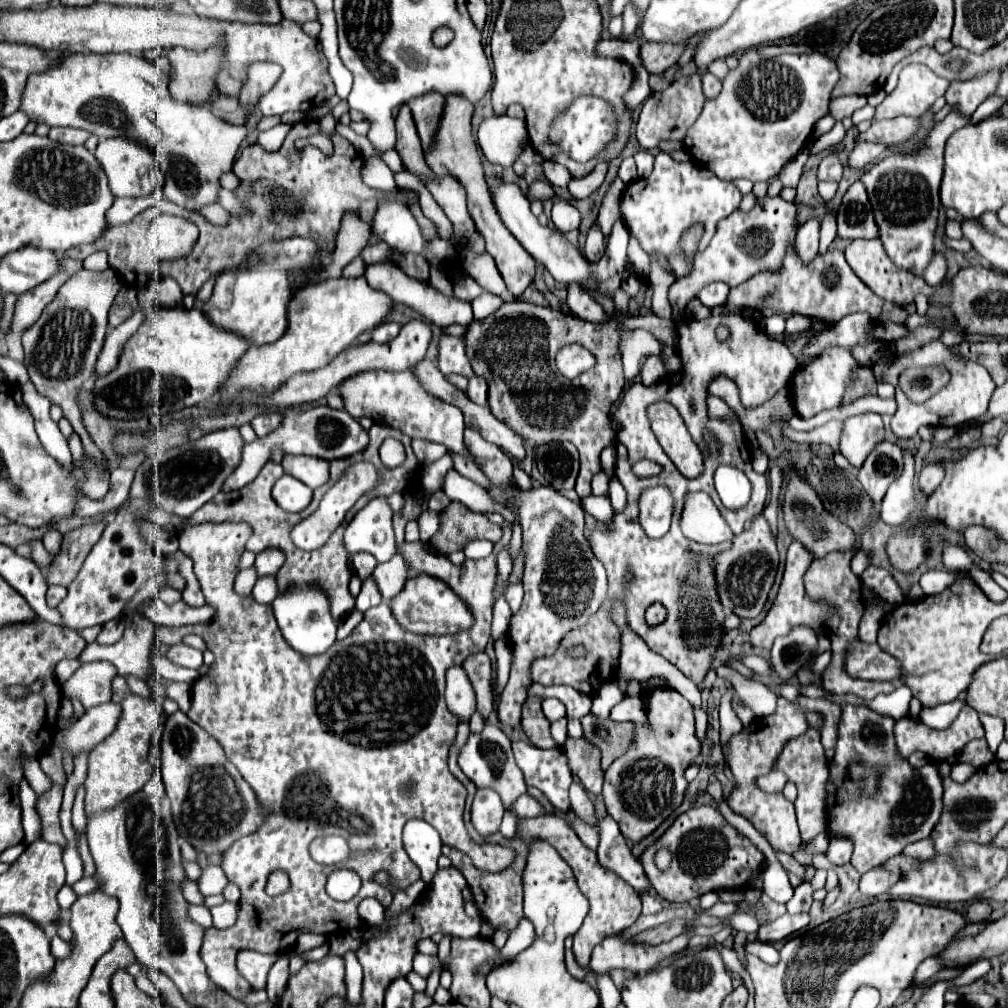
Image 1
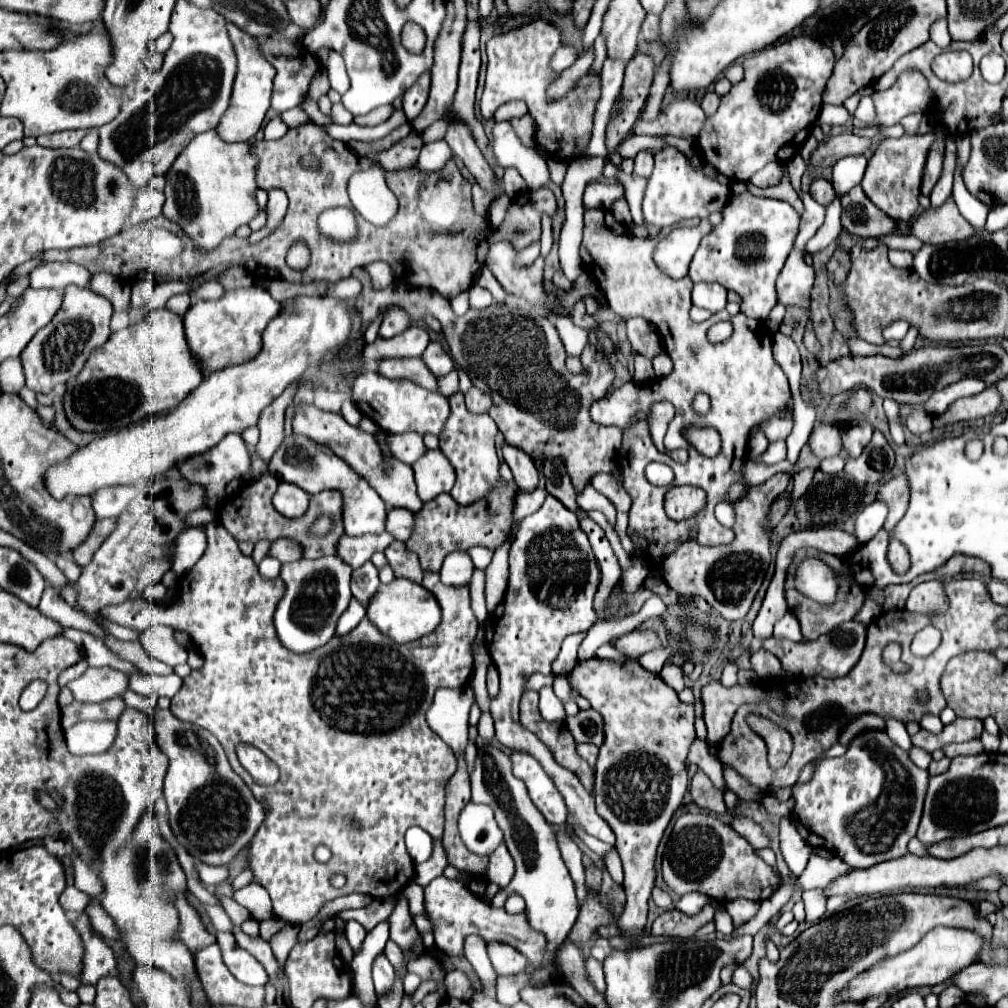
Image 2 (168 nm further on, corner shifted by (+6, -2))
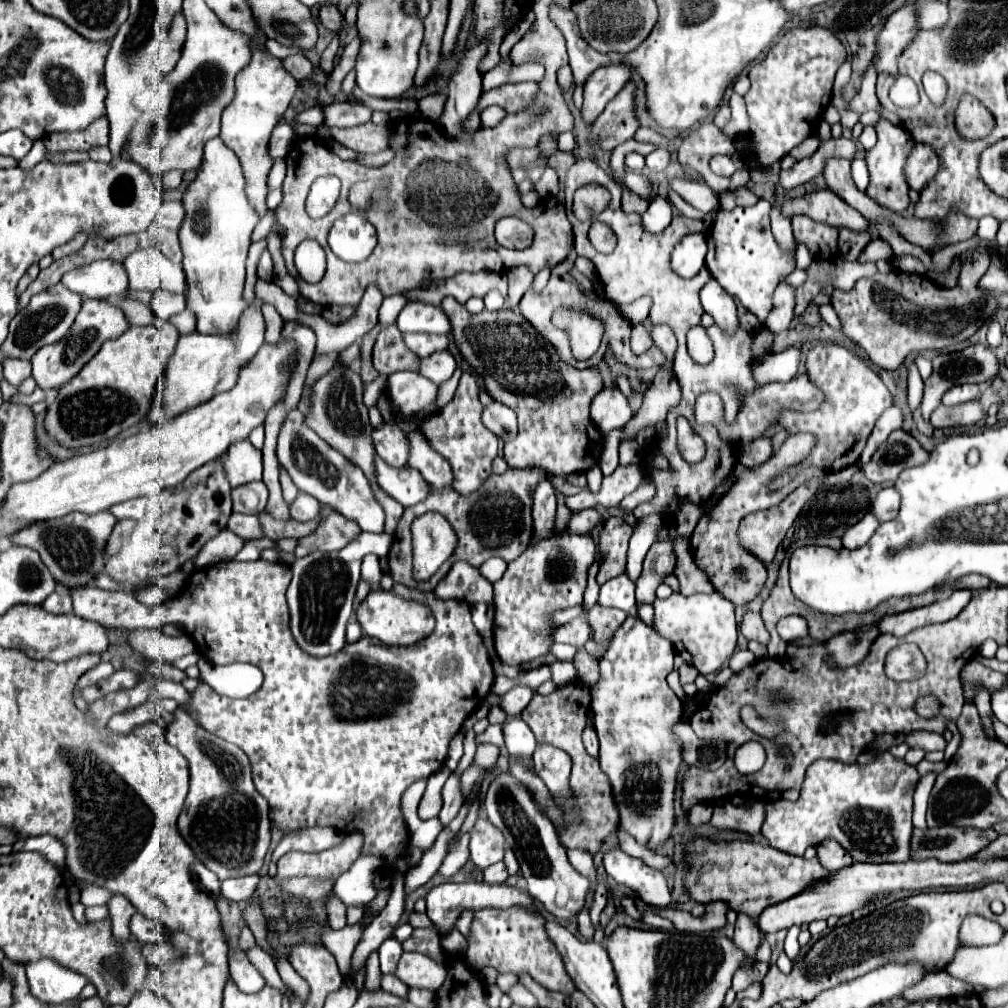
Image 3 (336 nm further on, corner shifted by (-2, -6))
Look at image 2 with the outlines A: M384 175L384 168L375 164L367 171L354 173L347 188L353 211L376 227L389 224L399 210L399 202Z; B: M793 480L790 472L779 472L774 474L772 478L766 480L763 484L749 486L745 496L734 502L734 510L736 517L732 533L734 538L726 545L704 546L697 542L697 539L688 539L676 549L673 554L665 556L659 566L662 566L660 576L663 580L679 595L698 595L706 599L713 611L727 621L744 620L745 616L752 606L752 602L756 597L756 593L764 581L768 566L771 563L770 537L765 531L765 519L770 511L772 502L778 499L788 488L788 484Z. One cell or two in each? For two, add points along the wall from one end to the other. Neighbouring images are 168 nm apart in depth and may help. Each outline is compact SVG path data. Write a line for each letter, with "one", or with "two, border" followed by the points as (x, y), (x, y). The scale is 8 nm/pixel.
A: one
B: one

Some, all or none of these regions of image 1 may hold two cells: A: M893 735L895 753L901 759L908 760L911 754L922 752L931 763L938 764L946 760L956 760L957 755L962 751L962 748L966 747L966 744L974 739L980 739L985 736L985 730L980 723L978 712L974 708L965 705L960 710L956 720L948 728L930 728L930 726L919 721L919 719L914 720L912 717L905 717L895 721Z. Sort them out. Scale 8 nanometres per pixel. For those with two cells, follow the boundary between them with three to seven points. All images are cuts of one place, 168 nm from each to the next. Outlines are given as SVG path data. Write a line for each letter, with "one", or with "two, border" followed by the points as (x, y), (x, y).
A: one

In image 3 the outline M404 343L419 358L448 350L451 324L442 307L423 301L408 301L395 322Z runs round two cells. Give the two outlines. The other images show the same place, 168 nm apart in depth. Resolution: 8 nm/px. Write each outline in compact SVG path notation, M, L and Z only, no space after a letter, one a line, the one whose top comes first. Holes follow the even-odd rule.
M408 301L399 312L395 322L402 335L408 333L444 334L451 333L451 324L442 307L434 307L423 301Z
M408 333L403 335L404 343L419 358L448 350L449 338L444 334Z

